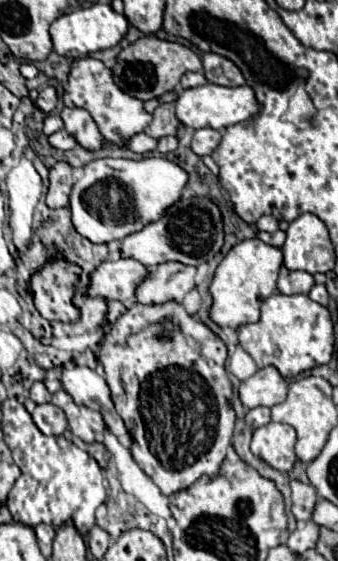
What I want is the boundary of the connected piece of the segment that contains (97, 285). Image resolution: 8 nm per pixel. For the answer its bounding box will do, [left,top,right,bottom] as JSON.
[88,258,148,300]

